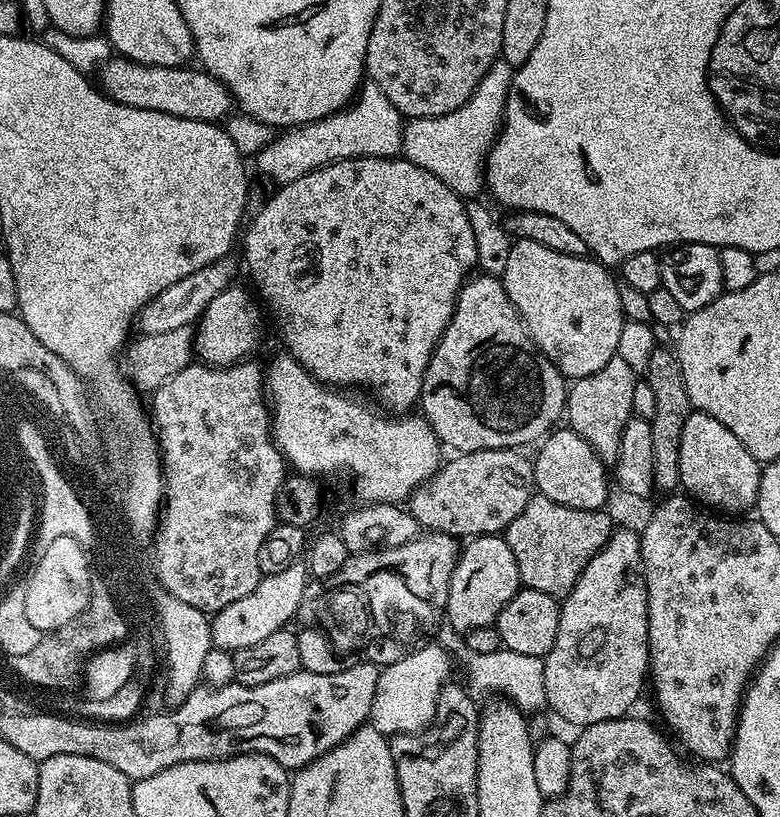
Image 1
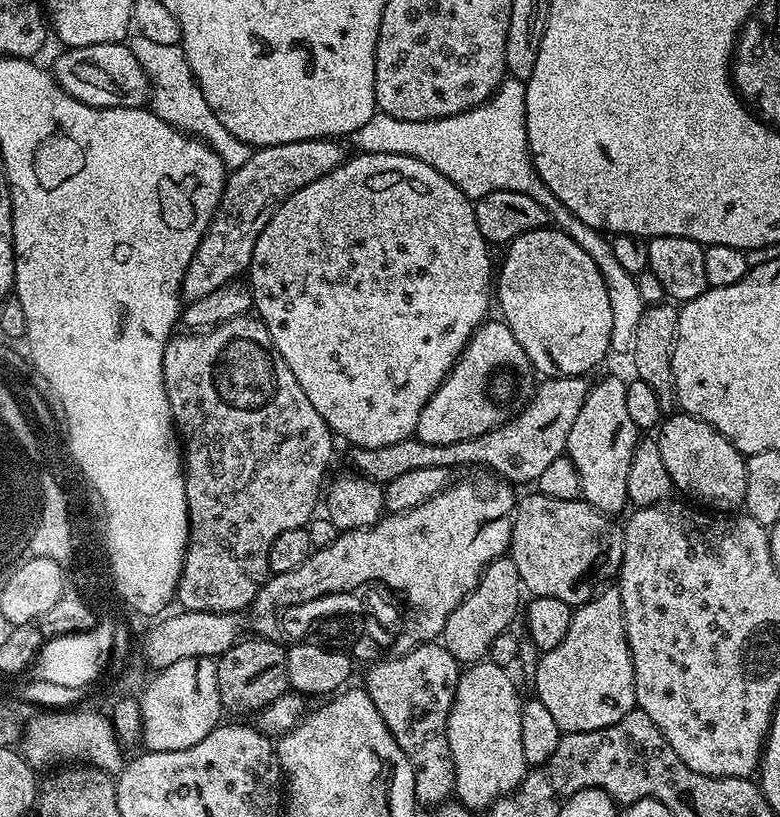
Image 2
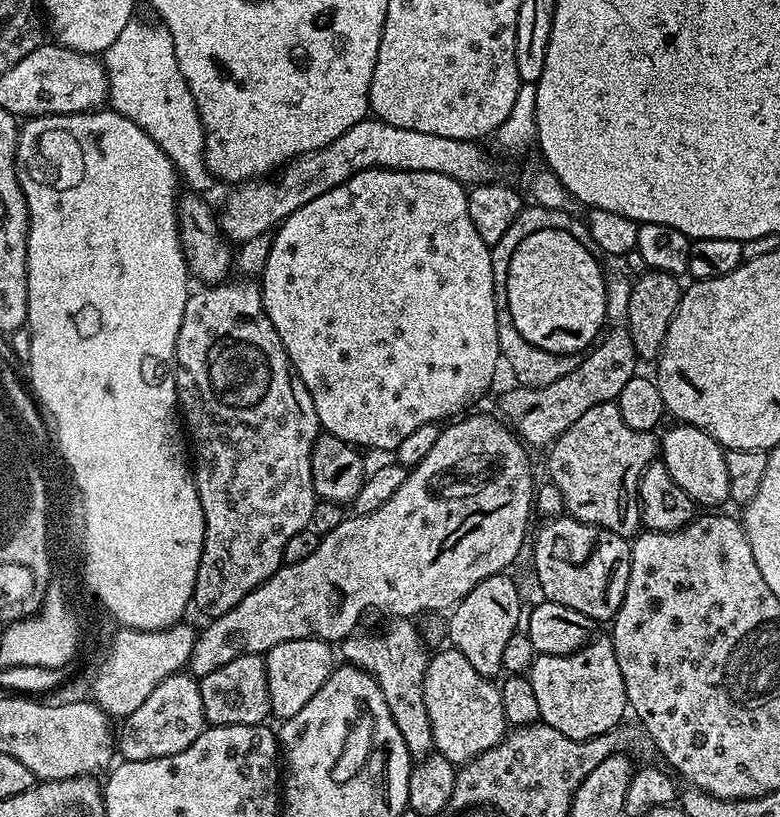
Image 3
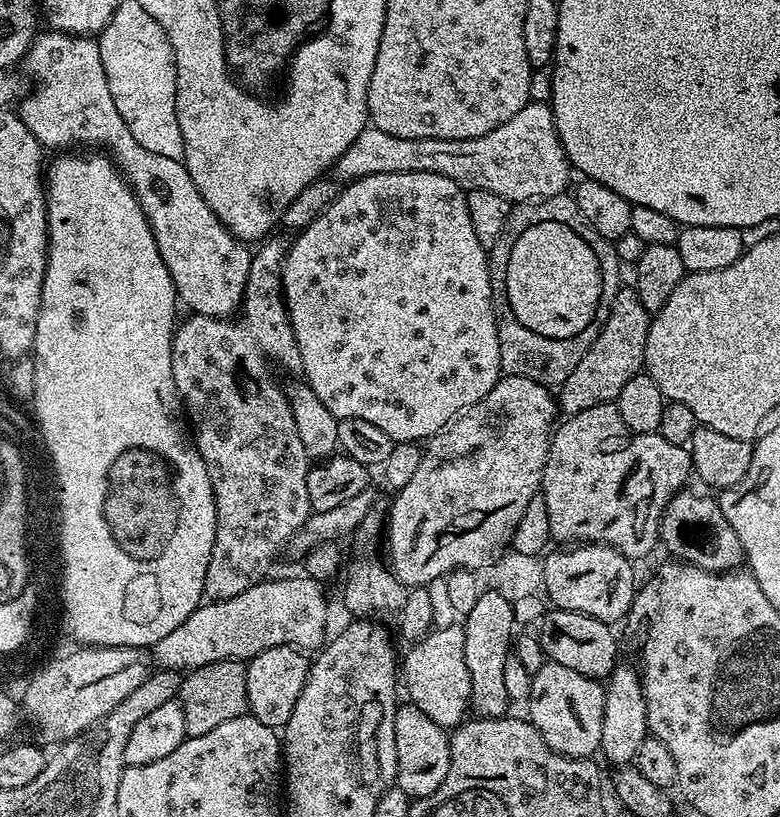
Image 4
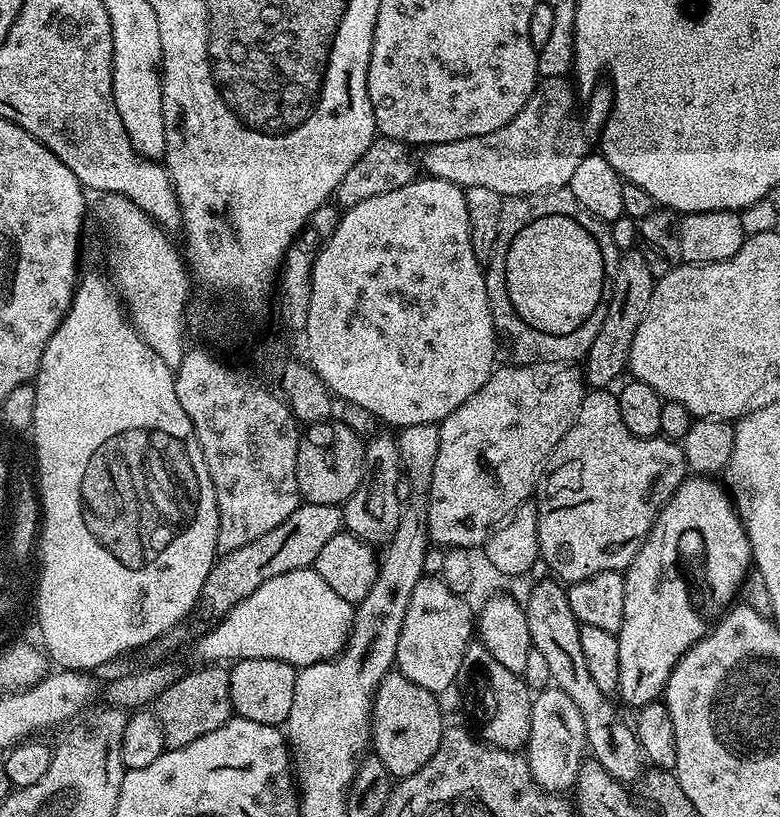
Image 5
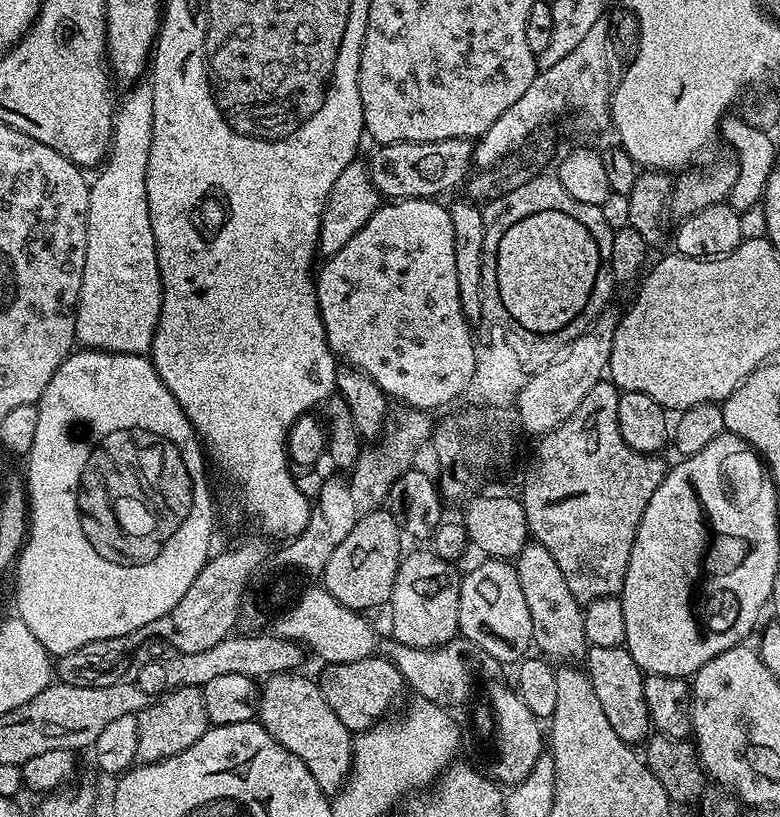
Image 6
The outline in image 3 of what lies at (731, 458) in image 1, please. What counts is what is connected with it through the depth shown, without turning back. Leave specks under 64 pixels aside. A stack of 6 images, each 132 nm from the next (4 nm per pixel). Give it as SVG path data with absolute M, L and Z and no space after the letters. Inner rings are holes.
M674 424L662 436L658 444L660 458L664 461L670 476L678 486L686 490L693 503L704 506L716 506L728 502L729 475L727 473L725 449L705 431L691 424Z

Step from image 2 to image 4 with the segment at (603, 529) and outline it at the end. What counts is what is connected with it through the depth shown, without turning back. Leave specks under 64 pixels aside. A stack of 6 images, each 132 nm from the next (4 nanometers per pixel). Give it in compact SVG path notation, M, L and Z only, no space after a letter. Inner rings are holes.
M580 542L565 548L568 548L565 552L549 551L542 560L551 607L561 612L586 614L604 624L623 621L632 608L638 587L633 561L609 544Z

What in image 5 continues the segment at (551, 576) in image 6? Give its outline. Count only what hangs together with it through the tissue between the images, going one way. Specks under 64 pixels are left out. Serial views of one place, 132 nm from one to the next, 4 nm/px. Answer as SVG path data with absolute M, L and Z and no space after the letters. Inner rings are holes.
M547 578L548 580L540 580L528 592L528 601L524 600L522 607L526 614L526 626L530 626L530 638L532 639L532 647L538 650L538 654L542 654L542 658L546 658L546 663L550 666L550 674L552 675L552 684L562 689L574 701L574 706L578 706L578 710L582 710L582 722L586 726L586 738L588 739L587 751L592 752L591 759L595 763L602 766L602 770L606 770L606 774L610 774L621 784L631 785L631 780L639 781L642 773L646 768L646 761L643 752L640 751L640 743L636 741L636 734L631 723L628 724L620 717L621 709L615 703L611 704L609 693L598 690L598 686L594 682L594 678L590 678L590 666L586 666L586 657L582 655L582 644L580 638L579 620L574 618L574 610L570 610L570 602L565 585L555 578Z

